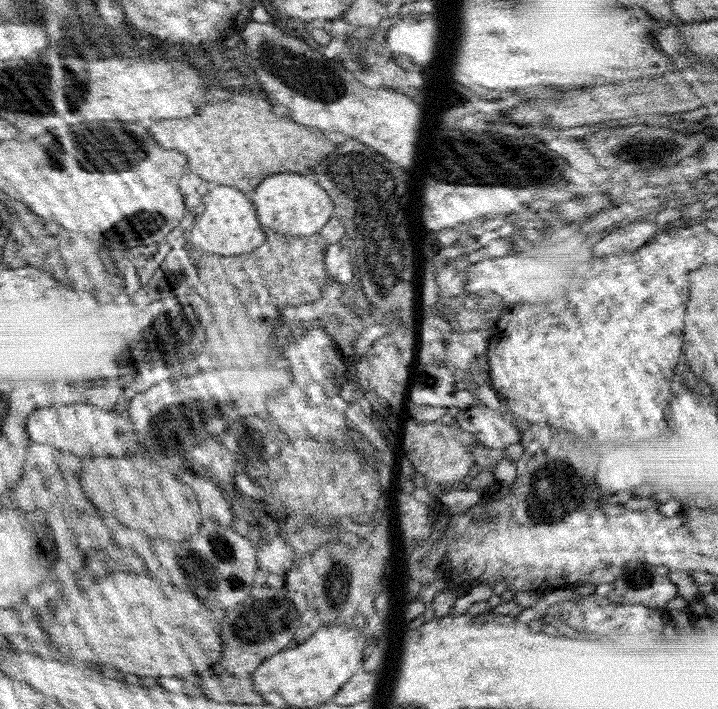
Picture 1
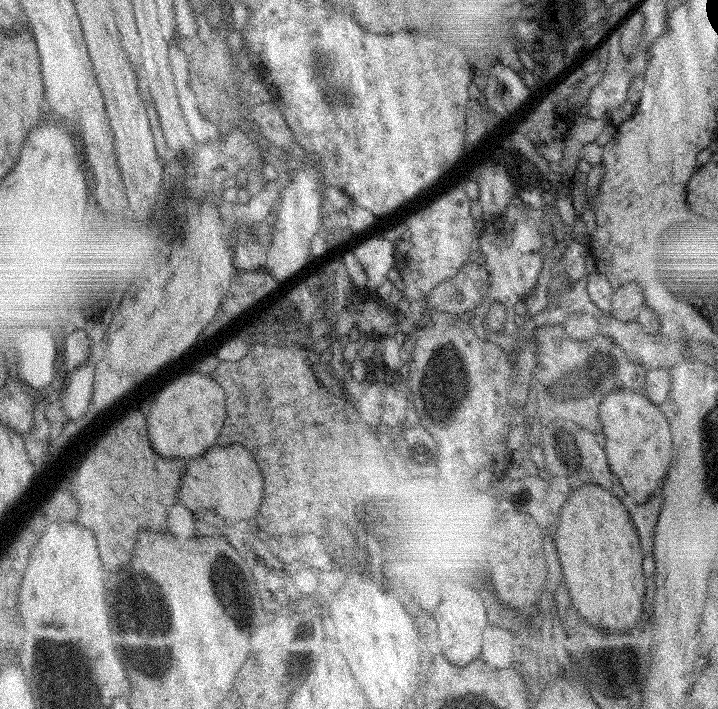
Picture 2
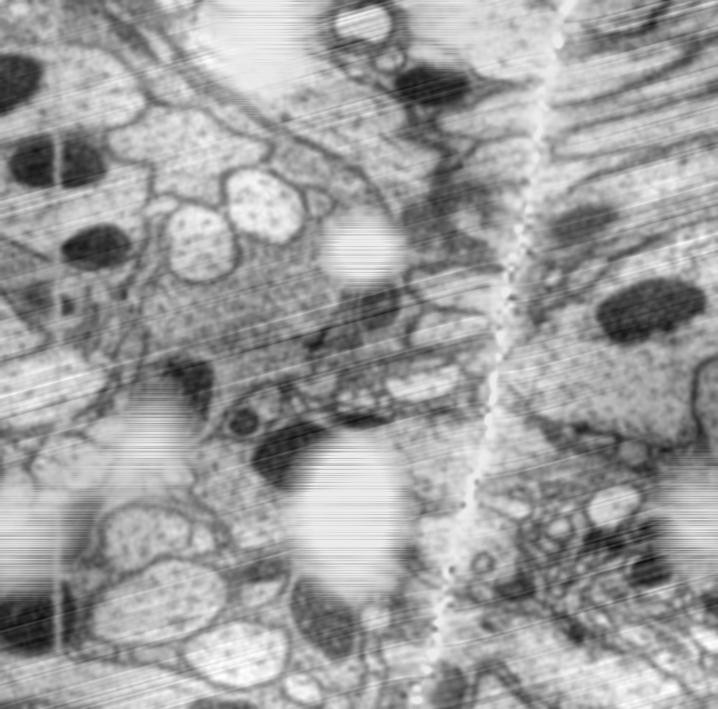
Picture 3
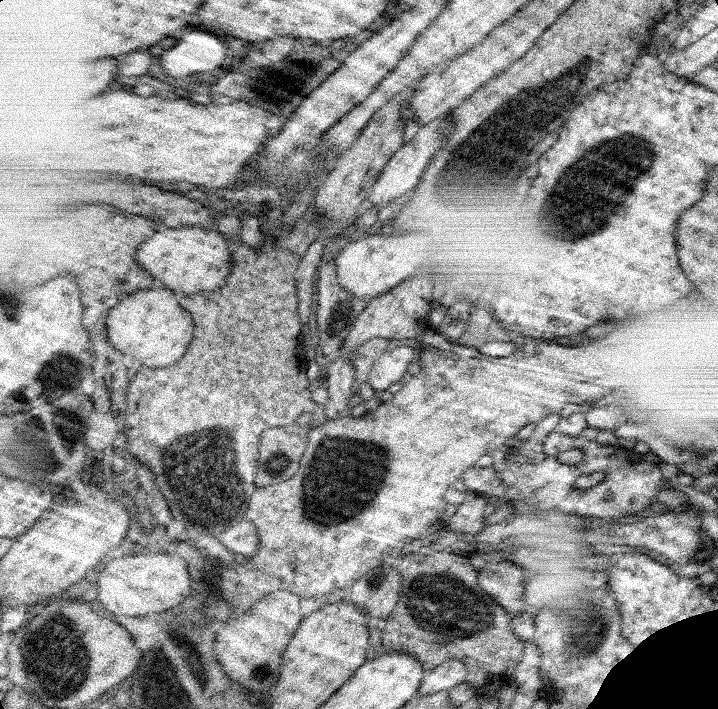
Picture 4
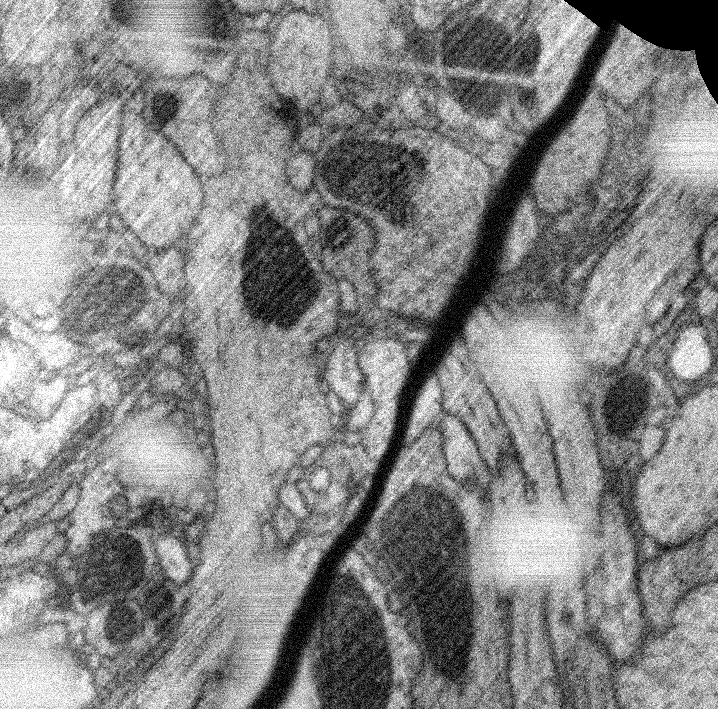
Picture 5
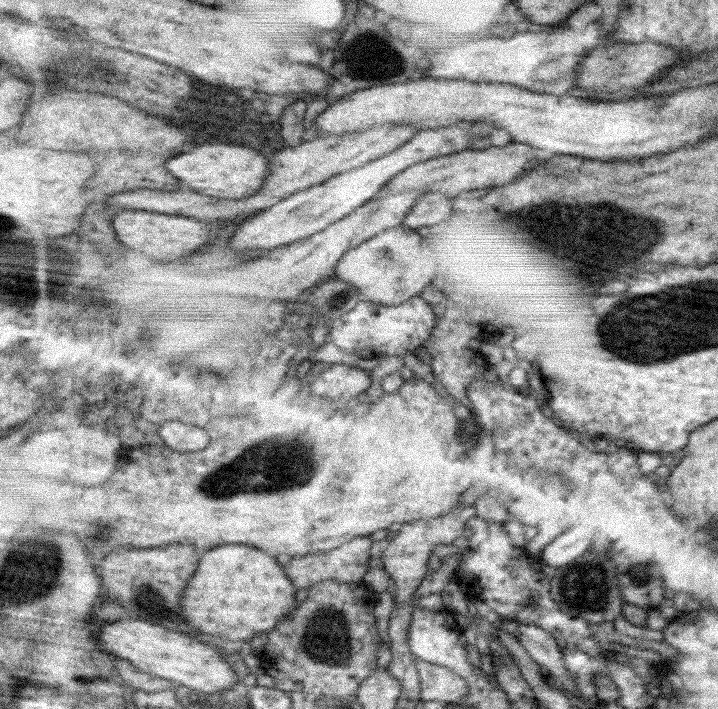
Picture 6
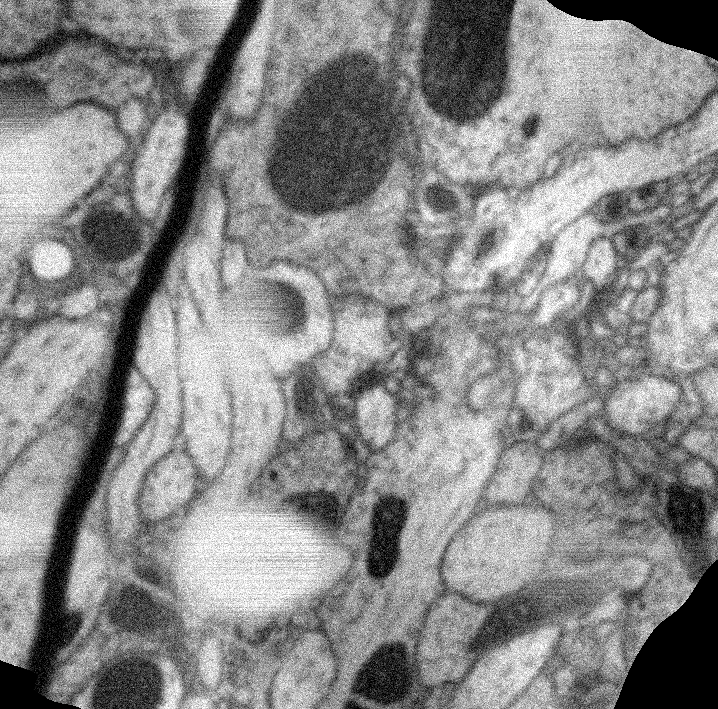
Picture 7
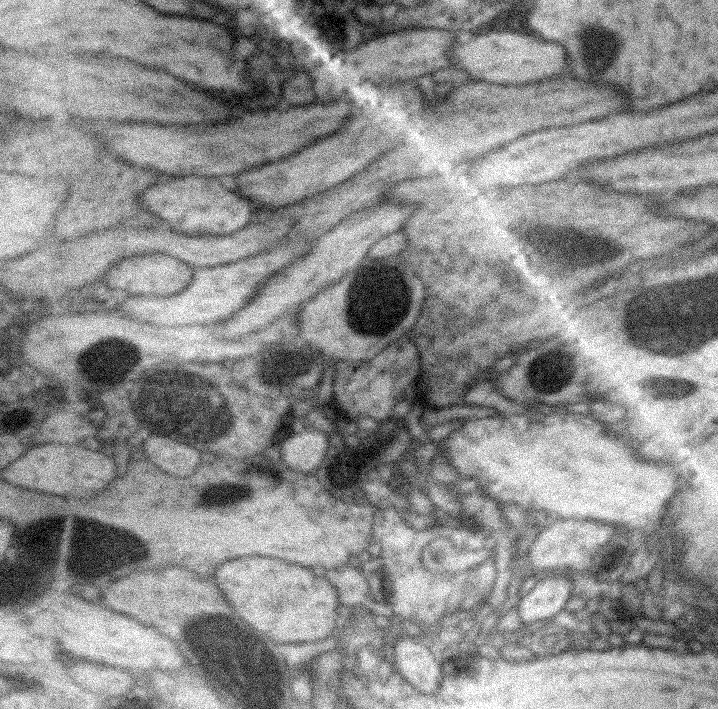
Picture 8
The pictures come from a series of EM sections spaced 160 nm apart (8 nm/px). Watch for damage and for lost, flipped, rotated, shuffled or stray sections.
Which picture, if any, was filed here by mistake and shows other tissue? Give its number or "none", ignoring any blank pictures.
none

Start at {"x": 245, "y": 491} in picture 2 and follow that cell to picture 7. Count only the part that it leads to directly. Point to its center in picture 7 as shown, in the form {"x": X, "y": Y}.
{"x": 170, "y": 483}

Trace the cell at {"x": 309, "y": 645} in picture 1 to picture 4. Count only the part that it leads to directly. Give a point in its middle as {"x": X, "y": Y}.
{"x": 377, "y": 688}

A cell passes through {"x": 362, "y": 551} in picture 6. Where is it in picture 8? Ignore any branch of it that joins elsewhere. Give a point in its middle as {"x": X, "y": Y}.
{"x": 354, "y": 587}

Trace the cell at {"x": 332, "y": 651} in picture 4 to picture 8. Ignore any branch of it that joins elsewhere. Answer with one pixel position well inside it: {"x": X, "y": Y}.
{"x": 280, "y": 602}

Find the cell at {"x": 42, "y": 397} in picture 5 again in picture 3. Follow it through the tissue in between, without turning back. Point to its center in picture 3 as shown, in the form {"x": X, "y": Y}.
{"x": 399, "y": 655}

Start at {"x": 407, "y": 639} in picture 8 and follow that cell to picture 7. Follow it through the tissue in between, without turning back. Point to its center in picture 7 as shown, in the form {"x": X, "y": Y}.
{"x": 637, "y": 404}

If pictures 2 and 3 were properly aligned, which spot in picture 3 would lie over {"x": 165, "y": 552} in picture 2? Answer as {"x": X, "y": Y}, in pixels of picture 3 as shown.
{"x": 144, "y": 181}

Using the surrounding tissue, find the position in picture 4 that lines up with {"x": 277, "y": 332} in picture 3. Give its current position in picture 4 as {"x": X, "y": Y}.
{"x": 267, "y": 370}

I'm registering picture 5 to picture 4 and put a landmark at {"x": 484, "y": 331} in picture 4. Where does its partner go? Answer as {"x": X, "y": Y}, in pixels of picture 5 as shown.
{"x": 326, "y": 496}

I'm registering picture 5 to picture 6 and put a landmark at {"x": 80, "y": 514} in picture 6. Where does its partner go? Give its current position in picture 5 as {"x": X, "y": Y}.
{"x": 235, "y": 57}

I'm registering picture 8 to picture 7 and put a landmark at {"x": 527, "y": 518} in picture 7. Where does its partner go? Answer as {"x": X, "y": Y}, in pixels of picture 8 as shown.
{"x": 312, "y": 616}

